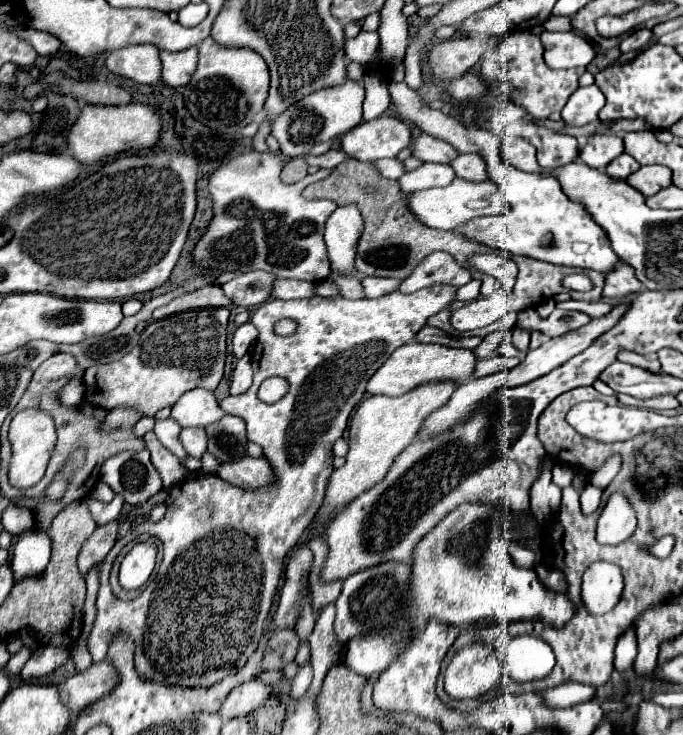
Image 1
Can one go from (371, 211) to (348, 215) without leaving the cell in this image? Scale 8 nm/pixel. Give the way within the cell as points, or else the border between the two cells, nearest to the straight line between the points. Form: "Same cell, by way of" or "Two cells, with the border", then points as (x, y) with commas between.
Two cells, with the border (339, 206), (355, 203), (363, 217), (363, 231), (361, 240), (358, 241), (354, 262), (354, 267), (359, 274)

